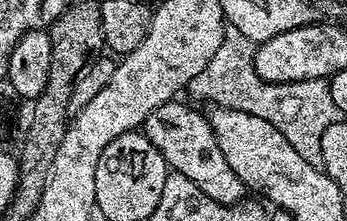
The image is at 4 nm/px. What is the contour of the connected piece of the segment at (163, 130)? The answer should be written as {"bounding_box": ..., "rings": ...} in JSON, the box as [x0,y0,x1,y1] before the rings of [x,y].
{"bounding_box":[141,102,245,204],"rings":[[[172,102],[153,110],[144,122],[141,132],[151,140],[153,146],[164,156],[168,169],[180,172],[201,194],[209,194],[213,202],[218,204],[238,204],[244,199],[245,189],[241,178],[233,174],[229,162],[225,162],[225,154],[221,154],[221,146],[217,146],[217,138],[211,129],[206,115],[187,104]]]}

